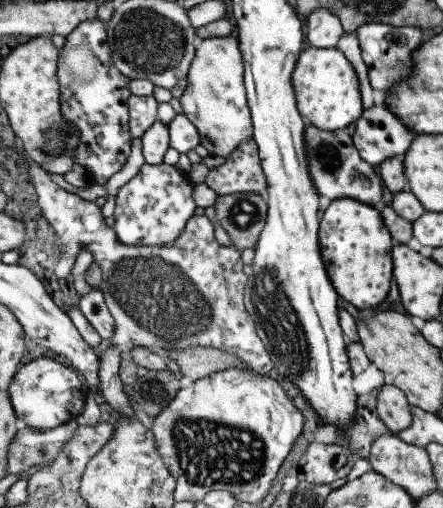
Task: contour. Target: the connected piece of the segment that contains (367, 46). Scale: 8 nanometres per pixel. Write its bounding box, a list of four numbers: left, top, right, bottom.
[356,23,424,97]

